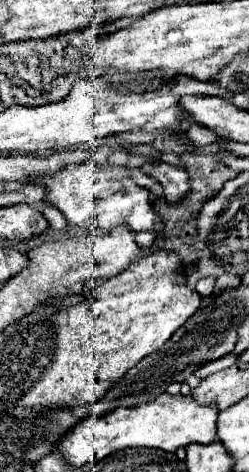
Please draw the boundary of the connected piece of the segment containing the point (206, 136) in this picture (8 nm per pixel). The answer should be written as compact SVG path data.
M196 122L190 124L190 130L186 134L188 134L188 140L194 146L208 146L208 144L214 144L214 142L220 142L222 140L218 134L214 134L208 128L200 128Z

